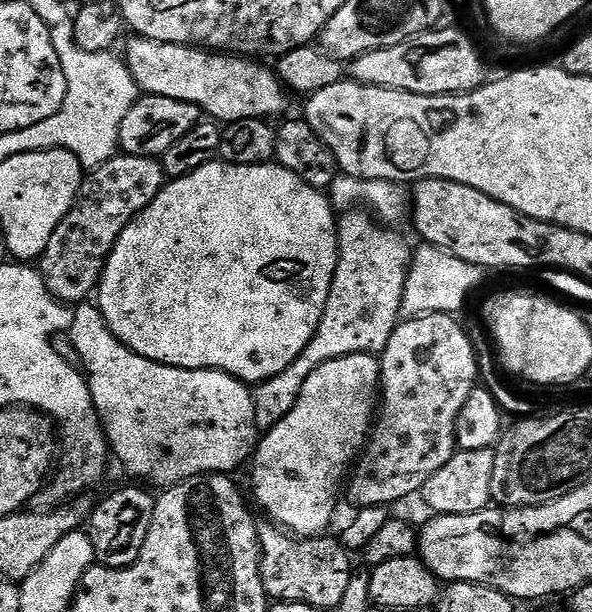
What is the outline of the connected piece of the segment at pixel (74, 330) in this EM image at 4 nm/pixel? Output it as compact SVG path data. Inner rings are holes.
M93 302L77 304L73 312L69 334L76 353L80 353L81 370L90 386L113 458L122 462L128 474L138 478L135 480L155 483L158 489L165 489L197 475L234 473L245 459L247 462L253 456L260 432L256 425L254 393L247 384L223 371L193 371L140 357L115 337L102 310Z

